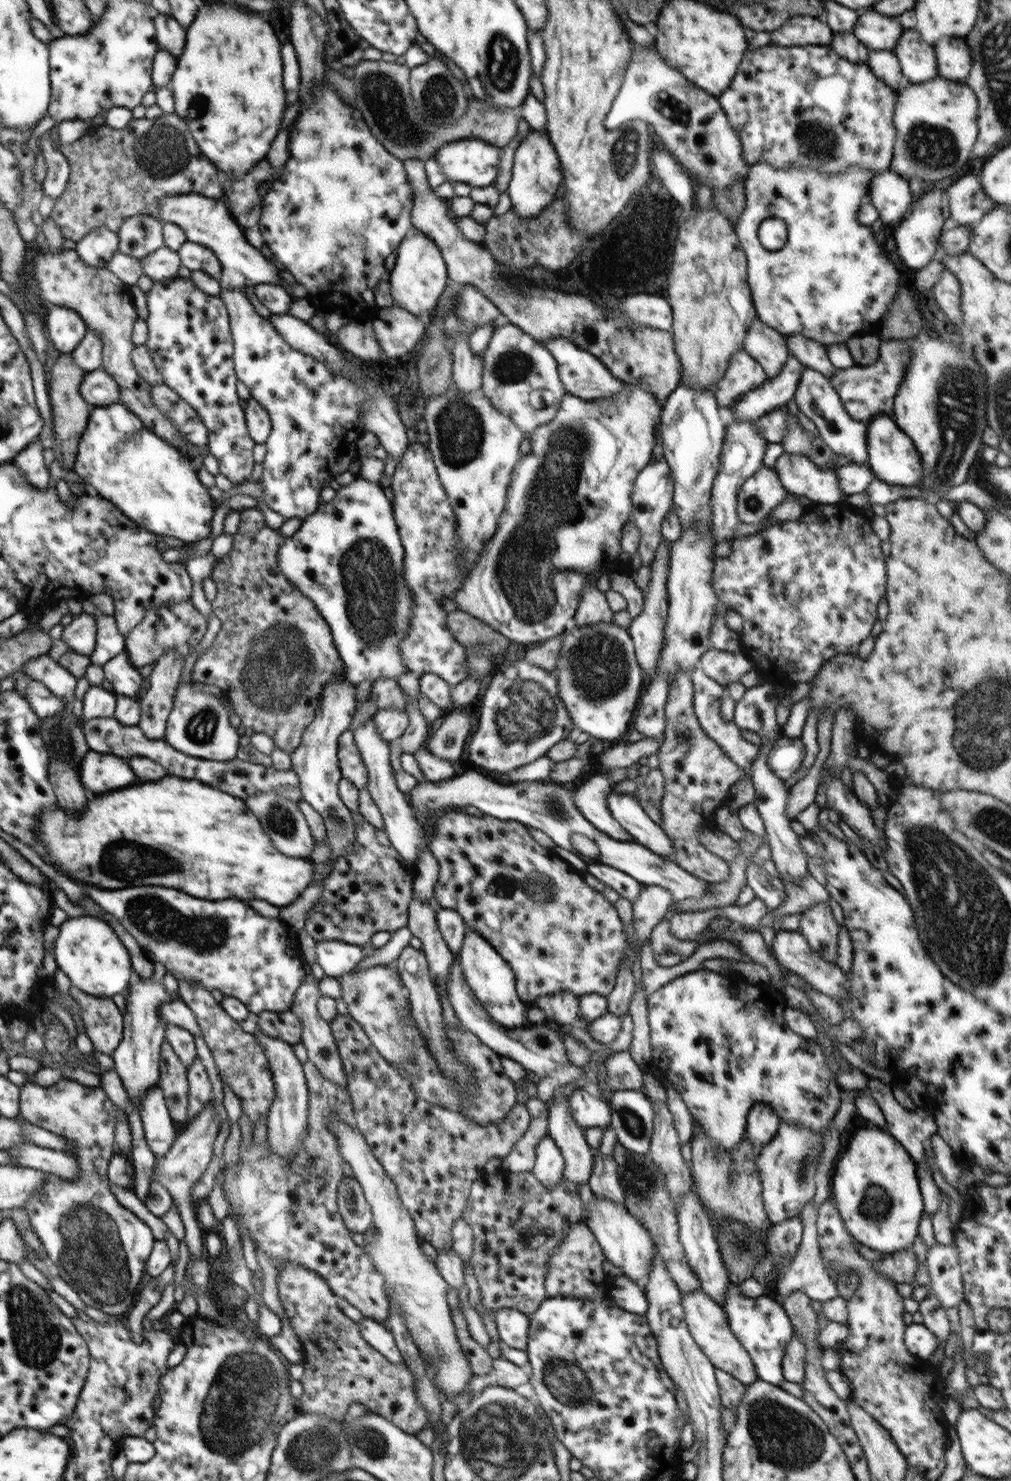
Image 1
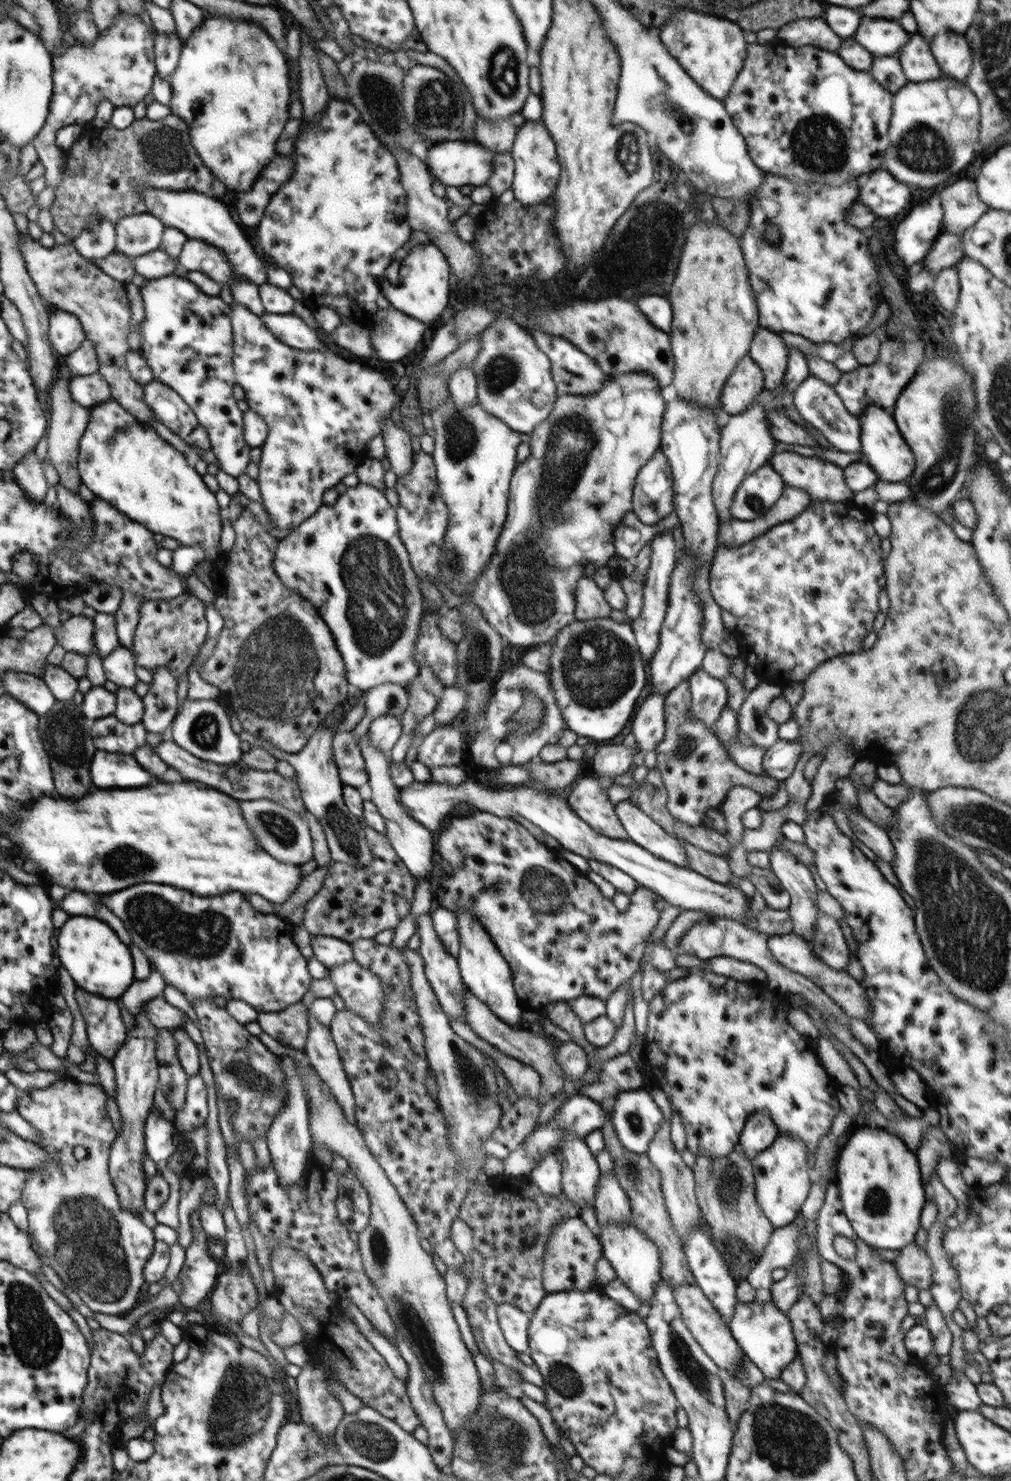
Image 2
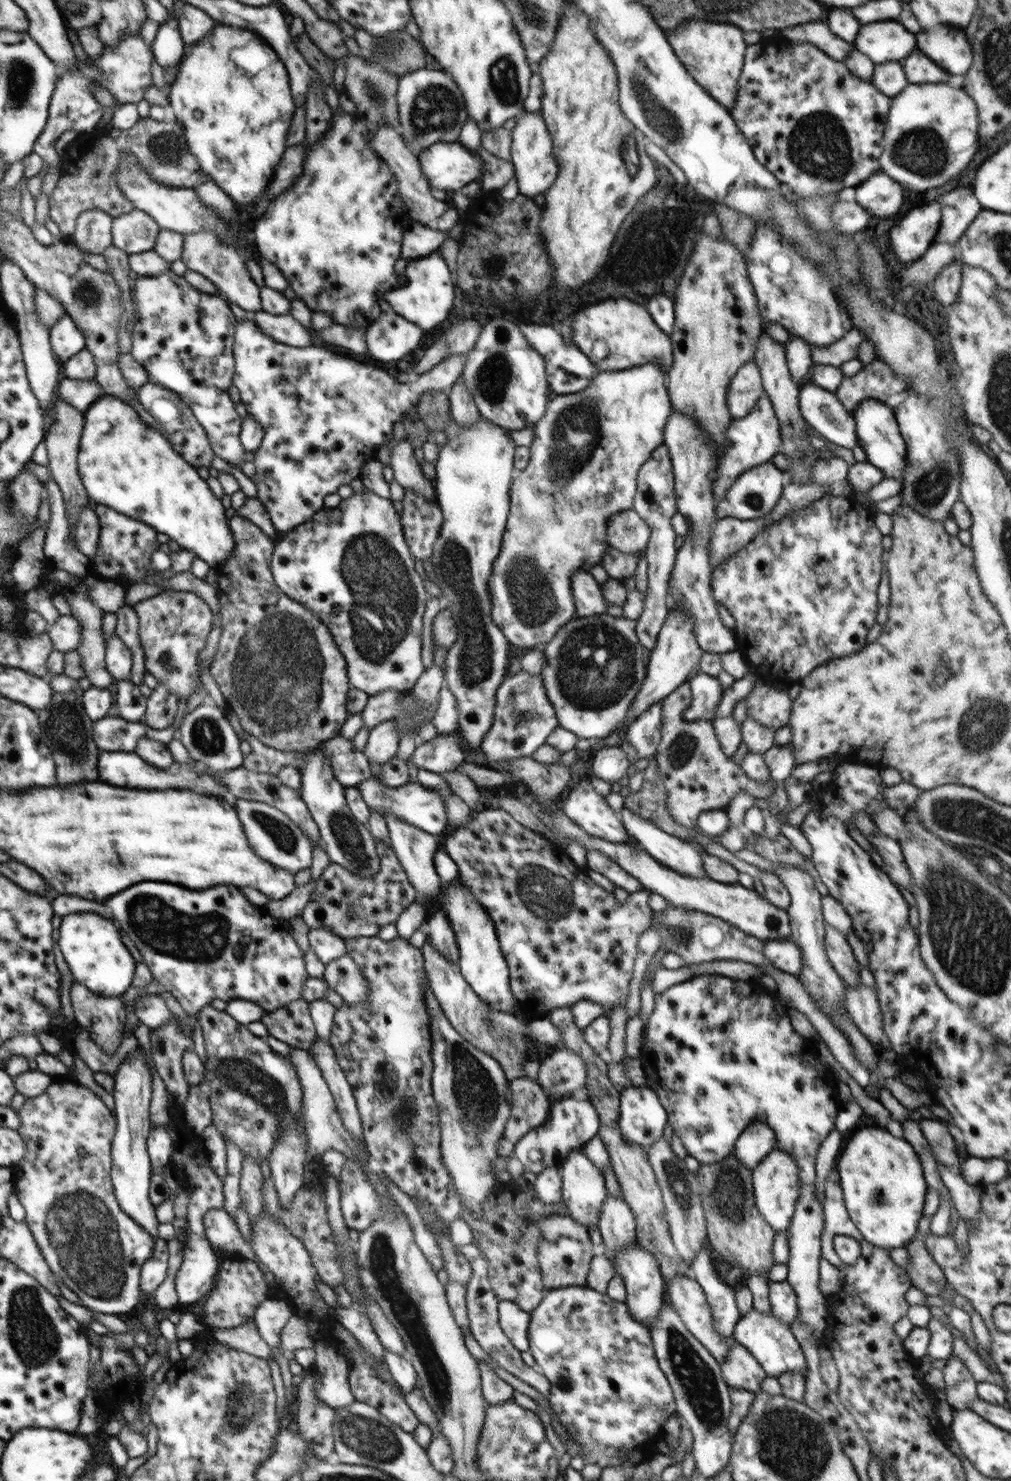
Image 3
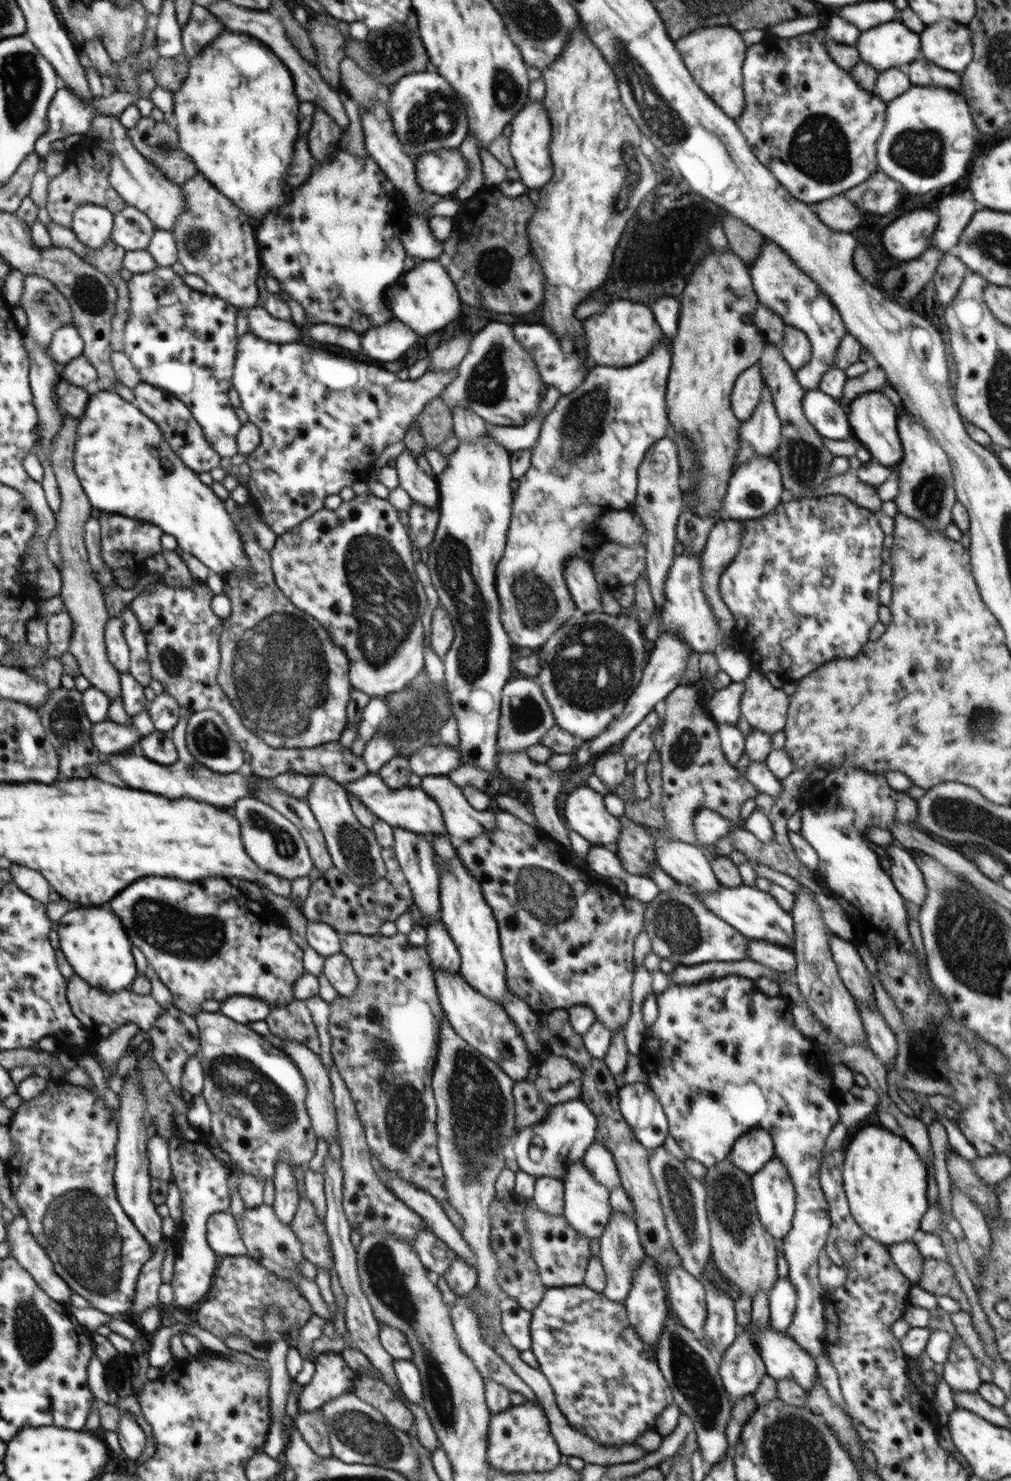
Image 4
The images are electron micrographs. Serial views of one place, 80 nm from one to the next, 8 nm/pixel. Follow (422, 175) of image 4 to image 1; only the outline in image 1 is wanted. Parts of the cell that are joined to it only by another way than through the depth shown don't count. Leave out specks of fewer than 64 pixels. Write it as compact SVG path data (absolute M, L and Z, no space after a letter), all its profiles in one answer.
M460 139L441 146L432 158L441 165L449 183L464 182L472 187L485 187L492 185L498 176L499 150L480 139Z

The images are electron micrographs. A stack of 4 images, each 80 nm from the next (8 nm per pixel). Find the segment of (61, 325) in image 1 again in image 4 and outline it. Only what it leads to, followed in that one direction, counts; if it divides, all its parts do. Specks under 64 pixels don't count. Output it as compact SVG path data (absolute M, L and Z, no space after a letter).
M66 325L54 332L49 352L57 366L66 365L83 354L84 340L73 325Z

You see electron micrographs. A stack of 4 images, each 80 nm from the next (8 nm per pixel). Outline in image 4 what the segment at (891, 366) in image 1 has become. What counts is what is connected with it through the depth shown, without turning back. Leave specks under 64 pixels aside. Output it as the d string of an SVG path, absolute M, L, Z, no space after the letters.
M872 362L868 372L862 376L846 379L840 403L848 408L848 405L856 397L867 392L882 391L888 385L890 386L887 382L886 373L880 369L880 366Z

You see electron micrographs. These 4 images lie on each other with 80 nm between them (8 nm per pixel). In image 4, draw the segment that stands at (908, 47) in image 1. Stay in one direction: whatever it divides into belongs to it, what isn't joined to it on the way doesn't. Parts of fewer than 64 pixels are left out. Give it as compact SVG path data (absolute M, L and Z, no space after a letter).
M924 56L916 59L905 67L911 83L916 86L938 86L950 88L956 92L961 91L960 74L945 71L937 67L933 62L926 60Z

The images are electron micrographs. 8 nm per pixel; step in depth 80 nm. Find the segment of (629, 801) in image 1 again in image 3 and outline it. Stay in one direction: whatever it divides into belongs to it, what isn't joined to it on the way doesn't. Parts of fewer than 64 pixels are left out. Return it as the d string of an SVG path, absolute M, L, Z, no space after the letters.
M622 808L620 819L630 838L660 864L686 876L708 877L699 847L663 832L630 809Z

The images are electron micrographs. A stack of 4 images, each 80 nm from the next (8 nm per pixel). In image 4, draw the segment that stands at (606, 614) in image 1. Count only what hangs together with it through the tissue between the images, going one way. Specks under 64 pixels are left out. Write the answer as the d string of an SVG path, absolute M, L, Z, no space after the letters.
M580 556L567 560L564 578L574 604L584 613L601 610L601 586L598 584L590 562Z

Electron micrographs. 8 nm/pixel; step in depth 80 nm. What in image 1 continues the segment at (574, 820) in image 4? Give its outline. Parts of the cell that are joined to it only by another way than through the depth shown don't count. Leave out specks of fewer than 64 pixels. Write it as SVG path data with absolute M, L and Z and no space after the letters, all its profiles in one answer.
M604 775L581 779L575 784L574 805L603 834L616 841L635 842L606 806L606 795L610 789L610 780Z

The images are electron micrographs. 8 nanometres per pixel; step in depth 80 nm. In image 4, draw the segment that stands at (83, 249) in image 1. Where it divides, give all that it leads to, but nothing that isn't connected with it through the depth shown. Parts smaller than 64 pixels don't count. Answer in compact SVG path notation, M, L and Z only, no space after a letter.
M90 203L78 205L73 212L71 229L84 248L97 249L111 238L113 218L106 207Z

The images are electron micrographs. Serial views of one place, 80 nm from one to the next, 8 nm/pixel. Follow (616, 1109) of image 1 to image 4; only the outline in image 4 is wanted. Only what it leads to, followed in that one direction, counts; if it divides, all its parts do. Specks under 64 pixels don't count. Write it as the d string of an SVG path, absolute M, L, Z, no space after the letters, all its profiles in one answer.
M630 1083L619 1089L619 1107L636 1140L649 1151L662 1145L669 1124L658 1097L647 1083Z

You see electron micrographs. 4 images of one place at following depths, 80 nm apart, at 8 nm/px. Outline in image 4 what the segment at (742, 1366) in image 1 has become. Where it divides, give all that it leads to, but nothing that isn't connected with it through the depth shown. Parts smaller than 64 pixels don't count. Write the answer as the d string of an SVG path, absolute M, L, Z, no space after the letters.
M682 1267L672 1268L666 1272L666 1290L668 1290L667 1303L671 1313L676 1314L680 1319L679 1322L702 1341L707 1318L706 1293L702 1281L698 1281Z

